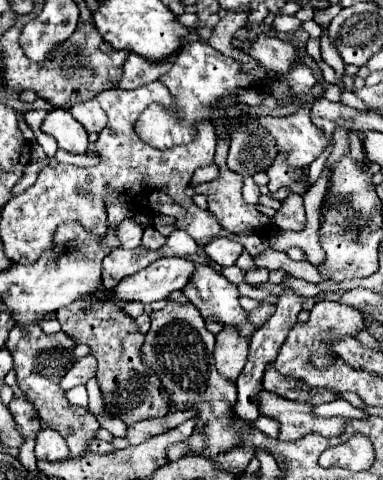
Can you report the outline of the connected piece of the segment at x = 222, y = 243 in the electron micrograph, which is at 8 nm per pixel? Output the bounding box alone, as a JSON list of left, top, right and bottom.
[204,236,244,266]

